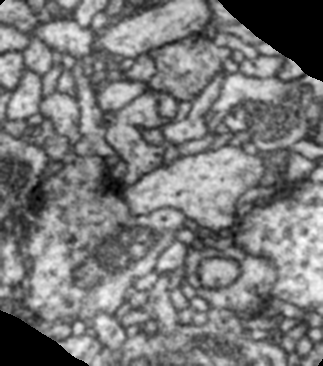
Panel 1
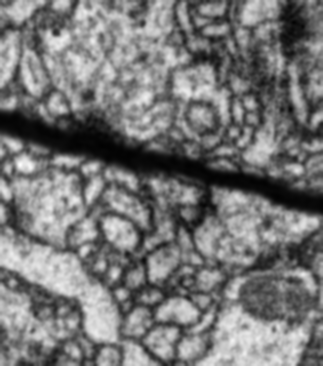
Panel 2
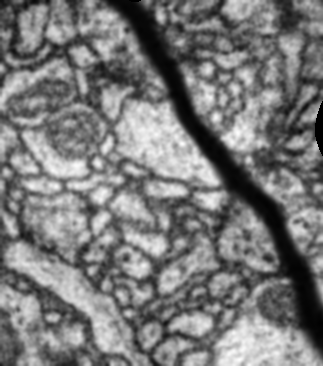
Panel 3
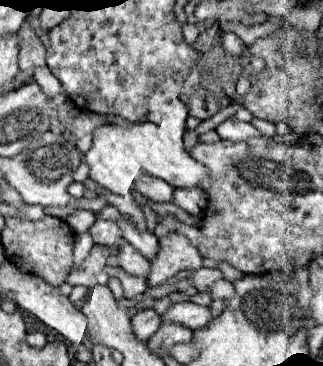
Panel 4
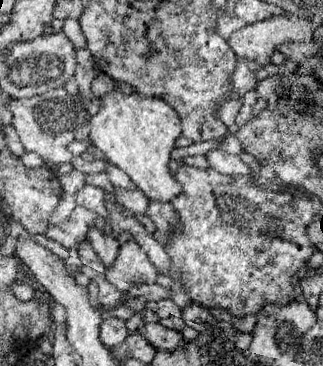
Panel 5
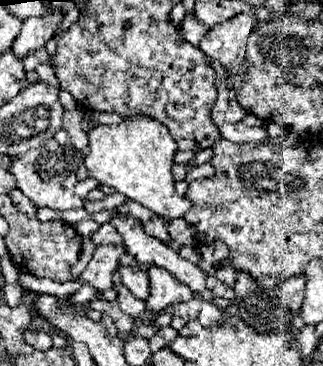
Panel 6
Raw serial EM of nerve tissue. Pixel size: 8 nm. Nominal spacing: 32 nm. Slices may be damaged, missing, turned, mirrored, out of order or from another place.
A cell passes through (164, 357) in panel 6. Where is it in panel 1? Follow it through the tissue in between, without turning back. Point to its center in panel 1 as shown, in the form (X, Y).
(7, 69)

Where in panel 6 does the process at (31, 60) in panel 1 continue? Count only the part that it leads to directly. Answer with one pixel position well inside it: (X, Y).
(136, 348)

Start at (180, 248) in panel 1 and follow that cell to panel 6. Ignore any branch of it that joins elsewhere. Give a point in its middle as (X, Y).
(239, 134)

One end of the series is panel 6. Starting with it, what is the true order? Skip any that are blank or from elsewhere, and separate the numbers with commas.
6, 5, 4, 3, 2, 1

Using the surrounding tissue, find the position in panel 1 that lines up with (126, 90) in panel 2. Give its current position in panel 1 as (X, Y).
(291, 234)

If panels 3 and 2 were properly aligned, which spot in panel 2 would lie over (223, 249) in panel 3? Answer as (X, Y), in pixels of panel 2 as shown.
(200, 246)

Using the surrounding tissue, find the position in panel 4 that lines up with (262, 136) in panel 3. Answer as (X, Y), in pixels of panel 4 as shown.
(294, 105)

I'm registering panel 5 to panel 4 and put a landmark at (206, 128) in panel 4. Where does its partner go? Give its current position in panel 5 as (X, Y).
(196, 151)

